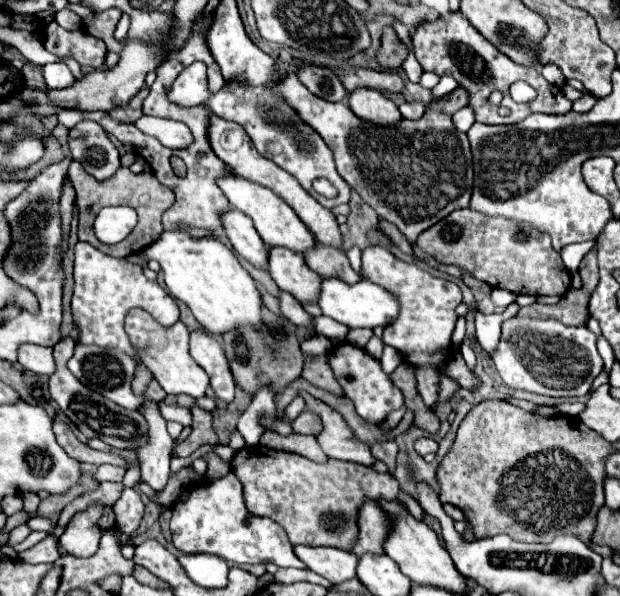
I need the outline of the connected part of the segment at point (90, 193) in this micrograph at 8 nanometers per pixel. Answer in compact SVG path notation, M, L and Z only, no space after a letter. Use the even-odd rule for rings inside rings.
M72 162L70 164L70 170L68 170L68 178L72 180L74 188L76 188L76 206L78 206L78 238L80 240L86 240L90 244L94 244L96 248L100 248L102 252L108 252L110 256L130 256L130 254L136 254L140 252L142 248L150 246L160 234L162 234L162 212L168 210L172 206L172 200L174 200L174 192L168 190L166 186L162 186L156 176L152 172L140 172L140 174L134 174L130 168L120 168L112 178L100 182L100 180L94 180L92 176L88 176L82 168L80 162ZM108 204L124 204L124 206L130 206L138 212L138 224L136 228L118 244L104 244L100 242L94 232L92 232L92 220L94 220L94 214L98 214L102 210L102 206L108 206Z

